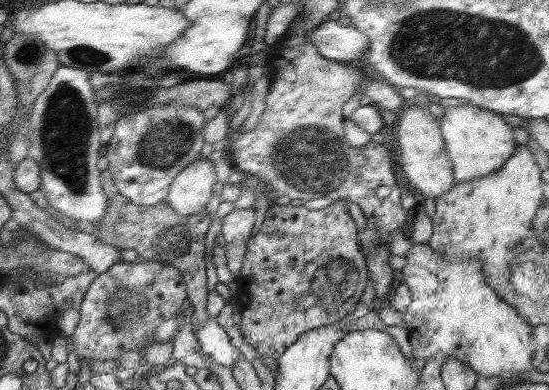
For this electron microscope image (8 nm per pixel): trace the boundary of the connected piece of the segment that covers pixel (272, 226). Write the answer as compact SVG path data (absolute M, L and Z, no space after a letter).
M339 199L324 209L311 210L303 205L273 203L264 213L258 233L250 236L247 253L234 281L237 283L235 297L242 315L240 331L244 342L253 345L262 356L278 360L304 333L341 321L367 297L367 285L372 280L367 253L363 252L359 237L359 221L351 217L347 205L351 201Z

